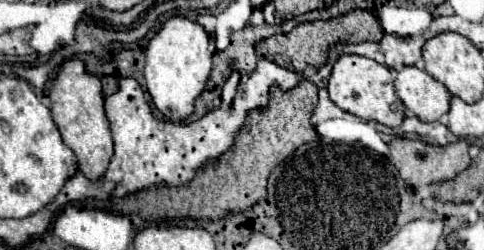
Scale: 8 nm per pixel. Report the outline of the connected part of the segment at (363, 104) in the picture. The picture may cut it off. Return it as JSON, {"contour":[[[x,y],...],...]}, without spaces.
{"contour":[[[344,53],[336,59],[336,63],[332,67],[328,91],[330,91],[330,99],[344,111],[358,115],[366,121],[378,121],[378,123],[384,123],[384,125],[396,129],[400,125],[402,117],[406,115],[406,109],[404,109],[404,103],[396,97],[392,81],[394,81],[392,71],[388,67],[376,63],[374,59],[362,57],[362,55]]]}

